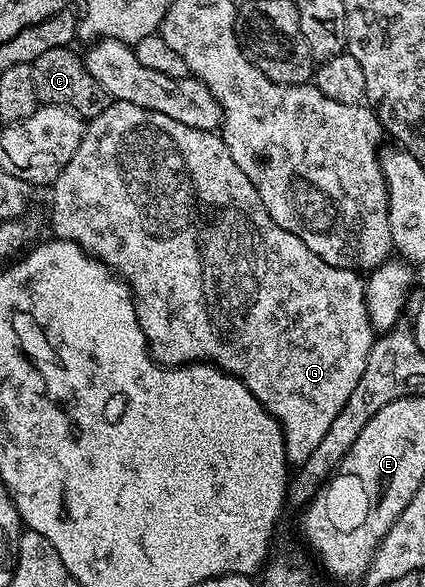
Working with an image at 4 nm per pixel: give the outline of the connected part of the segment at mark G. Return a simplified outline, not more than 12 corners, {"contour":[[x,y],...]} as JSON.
{"contour":[[111,101],[53,237],[162,366],[239,378],[302,466],[364,376],[366,278],[221,133]]}

